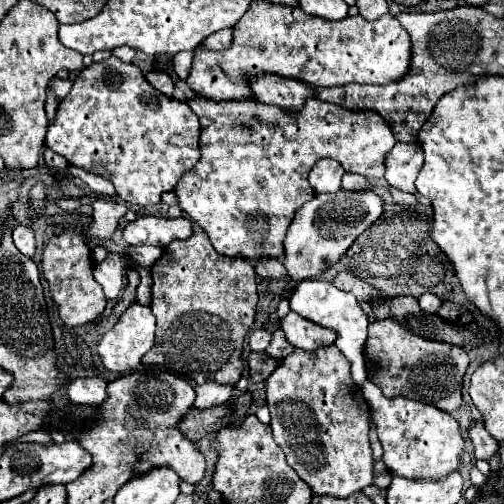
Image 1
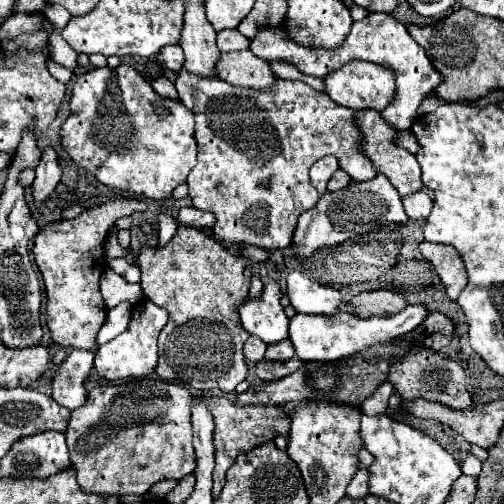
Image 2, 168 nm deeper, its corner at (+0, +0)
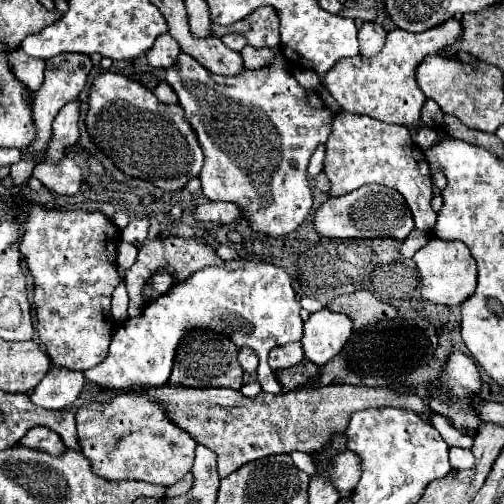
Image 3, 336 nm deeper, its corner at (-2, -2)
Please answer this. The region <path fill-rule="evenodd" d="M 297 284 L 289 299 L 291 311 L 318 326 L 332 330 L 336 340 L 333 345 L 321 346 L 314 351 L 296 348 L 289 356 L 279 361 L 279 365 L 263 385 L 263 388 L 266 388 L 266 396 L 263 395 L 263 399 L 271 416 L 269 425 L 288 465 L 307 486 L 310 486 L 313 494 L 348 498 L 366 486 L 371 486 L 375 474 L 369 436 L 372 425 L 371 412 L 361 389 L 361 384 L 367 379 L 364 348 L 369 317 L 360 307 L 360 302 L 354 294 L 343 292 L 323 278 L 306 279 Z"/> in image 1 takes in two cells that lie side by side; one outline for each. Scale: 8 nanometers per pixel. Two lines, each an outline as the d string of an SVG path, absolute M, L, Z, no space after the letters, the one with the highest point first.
M323 278L306 279L297 284L289 299L291 311L315 322L318 326L335 332L336 340L333 345L337 346L337 350L349 360L351 378L358 387L361 387L361 384L367 379L364 348L369 327L368 314L360 307L360 302L354 294L343 292Z
M321 346L317 350L301 350L296 348L289 356L279 361L279 365L273 370L269 378L266 379L263 388L266 388L266 396L263 395L263 399L266 401L266 407L268 407L271 420L269 425L274 435L274 440L280 446L283 454L286 457L288 465L294 469L299 478L306 482L307 486L310 486L313 494L327 495L336 498L348 498L362 491L366 486L371 486L374 479L374 459L373 452L370 443L370 431L371 431L371 412L369 404L366 399L363 398L362 389L351 378L351 365L349 360L345 358L342 352L337 350L337 346Z

